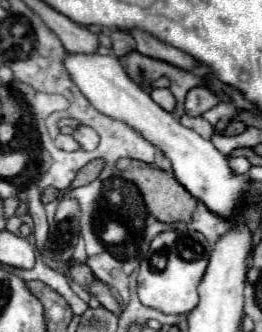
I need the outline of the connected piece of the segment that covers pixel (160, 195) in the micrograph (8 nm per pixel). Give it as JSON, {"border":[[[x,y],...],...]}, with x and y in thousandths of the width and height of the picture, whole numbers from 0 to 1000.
{"border":[[[458,482],[450,506],[481,542],[511,548],[534,566],[573,645],[595,651],[611,669],[664,675],[664,669],[725,669],[733,663],[733,645],[740,645],[756,608],[740,602],[740,590],[725,590],[725,578],[710,578],[710,566],[695,566],[695,554],[679,554],[679,542],[656,524],[641,524],[611,506],[565,500],[550,488],[527,488],[527,482]]]}

